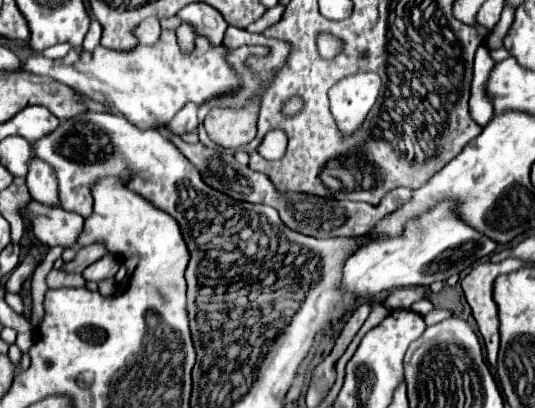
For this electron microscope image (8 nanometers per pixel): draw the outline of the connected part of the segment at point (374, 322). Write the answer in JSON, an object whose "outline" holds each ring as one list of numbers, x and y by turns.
{"outline":[[371,303,371,315,369,315,367,323,363,325,363,331,369,331,371,327,377,327,387,315,389,315,389,309,383,303]]}

